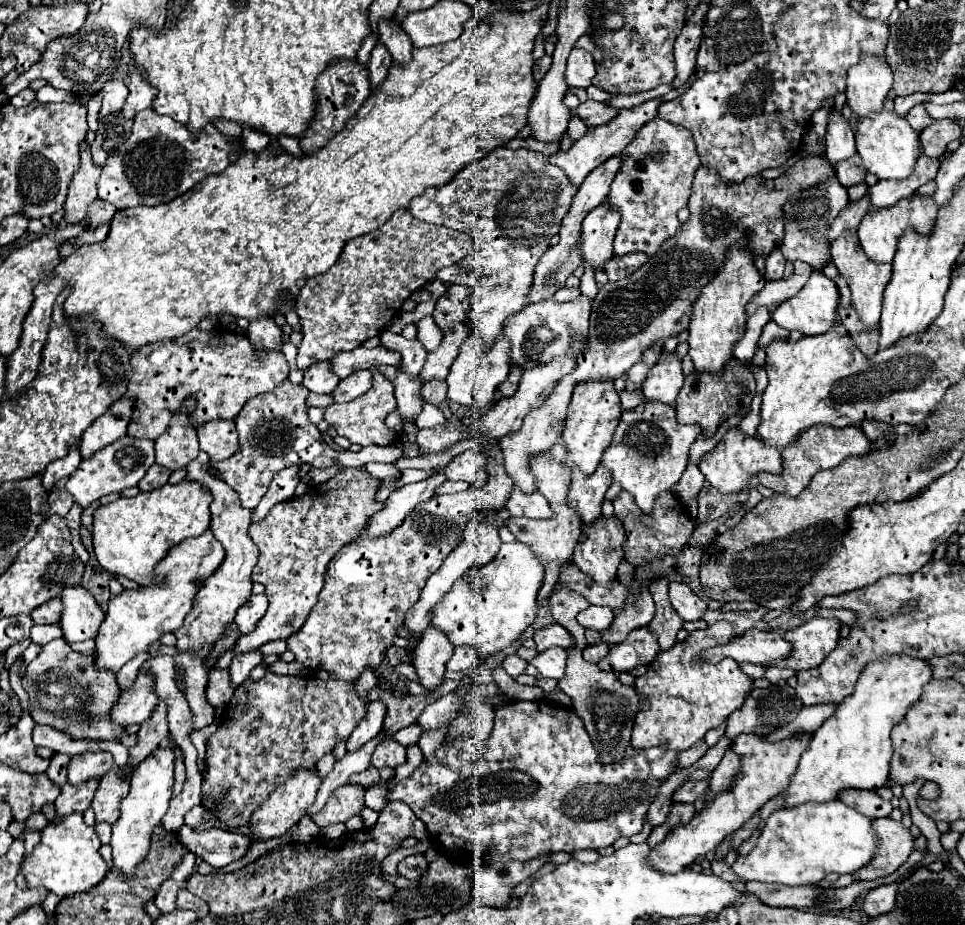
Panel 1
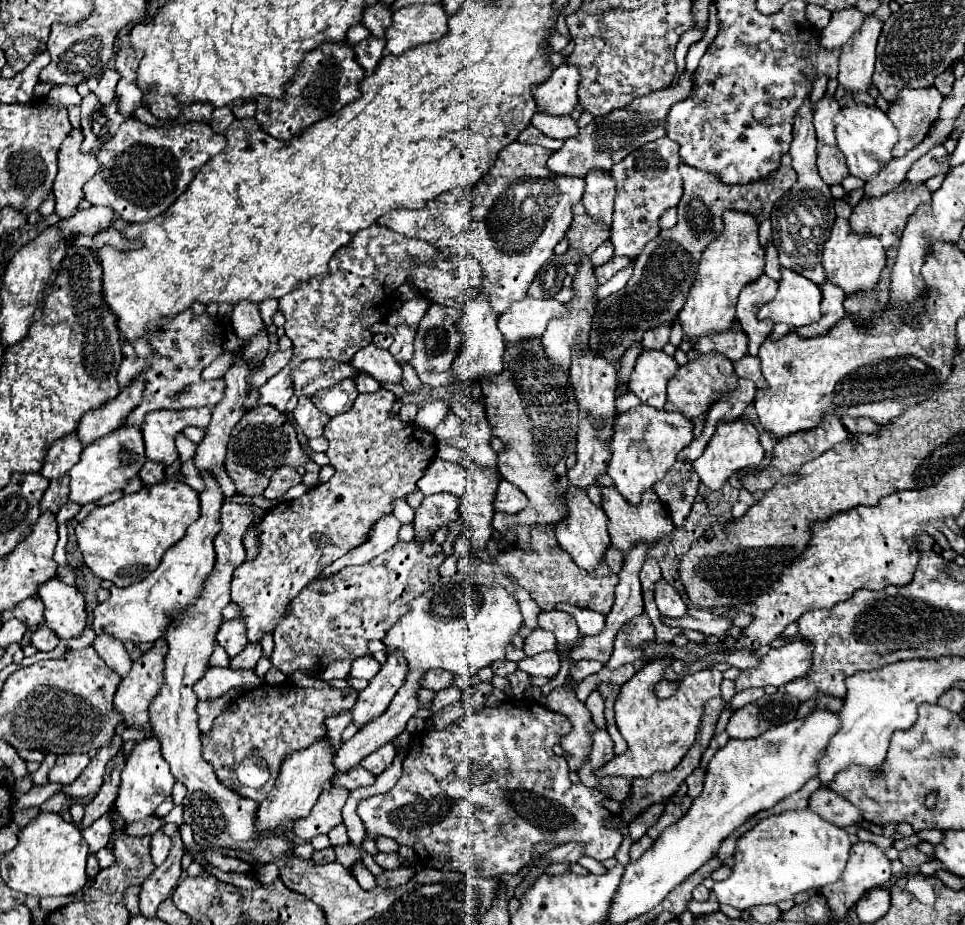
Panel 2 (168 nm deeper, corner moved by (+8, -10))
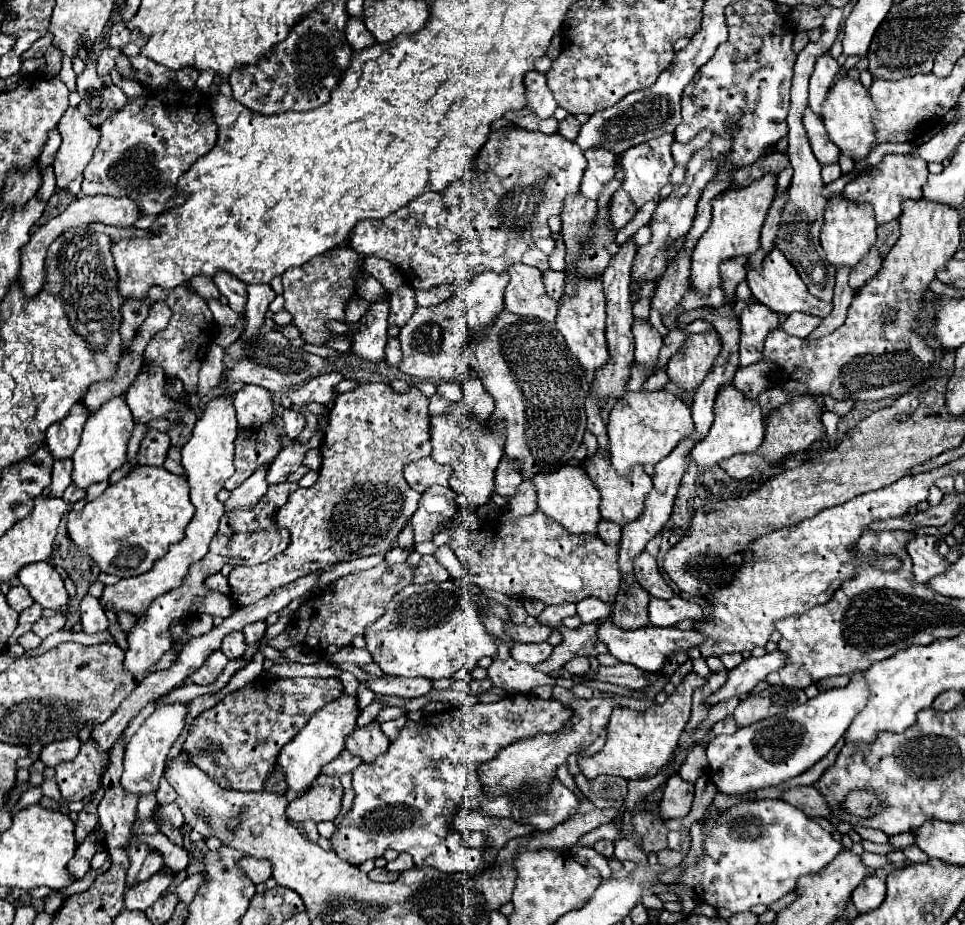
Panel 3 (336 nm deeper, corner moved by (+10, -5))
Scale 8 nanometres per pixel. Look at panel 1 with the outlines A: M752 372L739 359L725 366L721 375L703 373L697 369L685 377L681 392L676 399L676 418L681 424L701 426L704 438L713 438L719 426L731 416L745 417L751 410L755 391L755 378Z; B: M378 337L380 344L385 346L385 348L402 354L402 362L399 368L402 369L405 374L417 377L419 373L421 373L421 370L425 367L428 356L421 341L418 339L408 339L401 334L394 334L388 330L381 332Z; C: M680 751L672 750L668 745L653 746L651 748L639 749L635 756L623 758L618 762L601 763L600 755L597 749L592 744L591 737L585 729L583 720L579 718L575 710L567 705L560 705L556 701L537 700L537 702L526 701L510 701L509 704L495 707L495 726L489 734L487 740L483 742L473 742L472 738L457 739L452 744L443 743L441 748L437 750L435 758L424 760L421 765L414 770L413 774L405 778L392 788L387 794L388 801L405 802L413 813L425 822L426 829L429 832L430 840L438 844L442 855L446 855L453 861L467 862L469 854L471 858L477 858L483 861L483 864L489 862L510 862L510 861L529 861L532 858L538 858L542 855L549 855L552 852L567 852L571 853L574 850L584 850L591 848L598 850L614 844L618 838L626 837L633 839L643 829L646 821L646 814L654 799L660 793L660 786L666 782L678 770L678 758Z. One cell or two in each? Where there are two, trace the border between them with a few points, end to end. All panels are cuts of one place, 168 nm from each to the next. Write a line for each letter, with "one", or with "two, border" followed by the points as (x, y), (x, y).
A: one
B: one
C: one

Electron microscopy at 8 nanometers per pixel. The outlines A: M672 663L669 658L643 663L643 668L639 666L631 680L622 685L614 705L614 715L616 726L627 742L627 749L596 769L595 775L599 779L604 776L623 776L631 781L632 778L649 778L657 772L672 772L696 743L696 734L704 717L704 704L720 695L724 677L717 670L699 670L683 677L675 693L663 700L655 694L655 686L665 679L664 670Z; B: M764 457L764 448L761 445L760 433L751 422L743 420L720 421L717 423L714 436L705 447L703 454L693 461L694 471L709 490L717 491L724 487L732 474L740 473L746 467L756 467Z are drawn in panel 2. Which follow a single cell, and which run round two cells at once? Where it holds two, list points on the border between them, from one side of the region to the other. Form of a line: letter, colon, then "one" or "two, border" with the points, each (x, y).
A: one
B: one

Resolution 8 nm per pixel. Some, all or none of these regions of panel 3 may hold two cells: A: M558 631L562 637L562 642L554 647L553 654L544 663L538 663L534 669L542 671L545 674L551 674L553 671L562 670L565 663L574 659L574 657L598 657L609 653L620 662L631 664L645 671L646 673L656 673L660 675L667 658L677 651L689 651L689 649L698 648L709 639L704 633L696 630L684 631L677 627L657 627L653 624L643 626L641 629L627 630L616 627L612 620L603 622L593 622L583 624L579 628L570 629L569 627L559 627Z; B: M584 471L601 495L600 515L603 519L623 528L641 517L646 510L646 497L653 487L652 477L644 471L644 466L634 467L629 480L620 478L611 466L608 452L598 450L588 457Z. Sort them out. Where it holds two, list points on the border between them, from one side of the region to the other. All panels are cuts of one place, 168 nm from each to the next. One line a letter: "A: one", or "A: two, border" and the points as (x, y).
A: two, border (599, 623), (597, 625), (597, 637), (608, 649), (608, 652)
B: one

